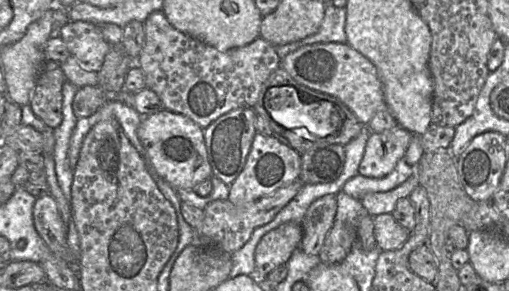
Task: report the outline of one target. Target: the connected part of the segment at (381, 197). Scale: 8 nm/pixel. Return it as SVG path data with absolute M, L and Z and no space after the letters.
M415 173L397 188L387 192L366 193L360 199L368 214L375 217L380 214L392 213L397 202L403 198L409 198L412 191L418 187L419 179Z

